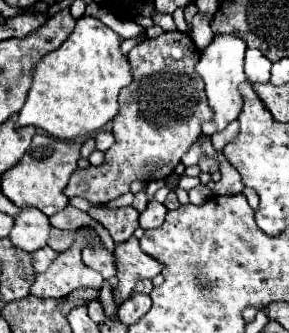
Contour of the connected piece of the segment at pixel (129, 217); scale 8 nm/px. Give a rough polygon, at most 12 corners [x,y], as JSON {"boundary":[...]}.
{"boundary":[[92,207],[86,213],[114,243],[138,229],[138,211]]}

